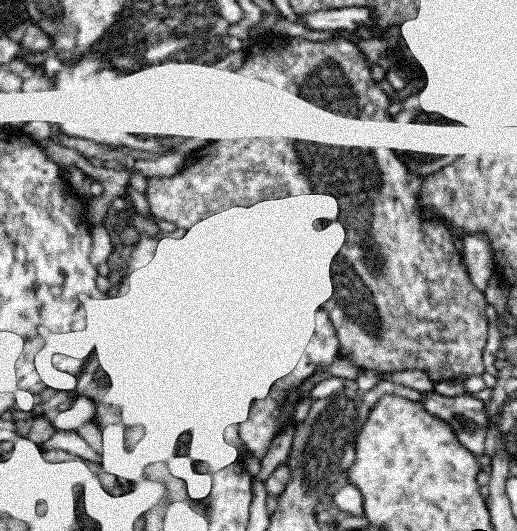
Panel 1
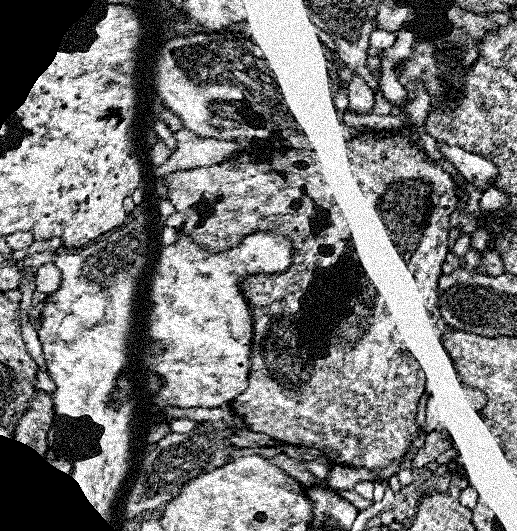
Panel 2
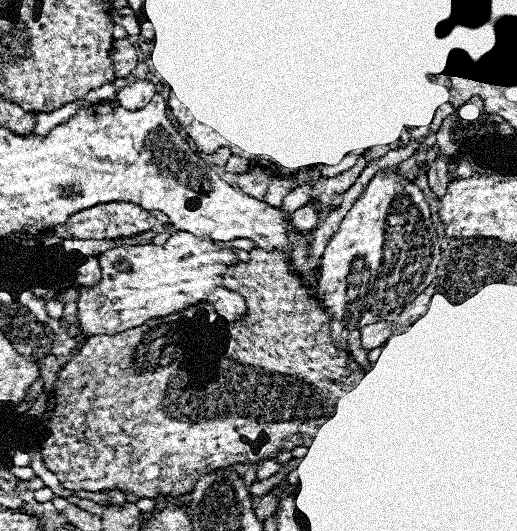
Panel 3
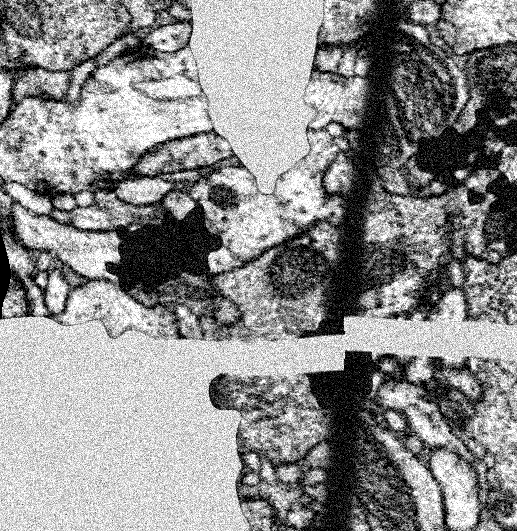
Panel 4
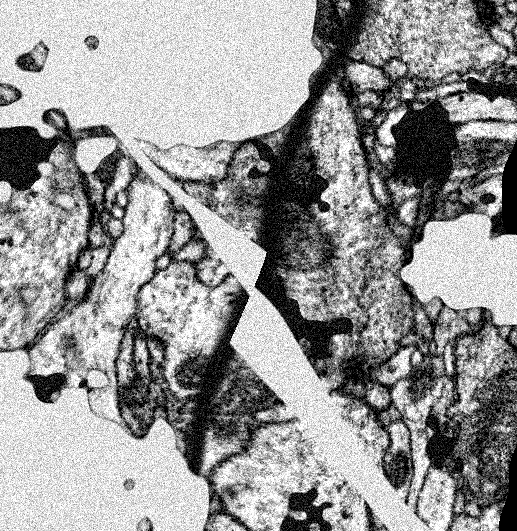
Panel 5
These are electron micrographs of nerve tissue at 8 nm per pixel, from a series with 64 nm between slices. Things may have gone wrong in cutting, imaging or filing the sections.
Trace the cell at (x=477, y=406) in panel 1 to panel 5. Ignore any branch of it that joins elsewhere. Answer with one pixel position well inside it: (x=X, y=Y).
(x=398, y=459)

